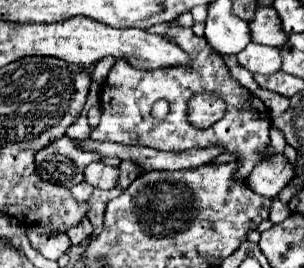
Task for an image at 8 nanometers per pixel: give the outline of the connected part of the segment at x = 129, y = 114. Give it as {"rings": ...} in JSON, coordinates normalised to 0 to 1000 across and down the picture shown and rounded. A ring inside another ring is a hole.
{"rings":[[[582,90],[563,97],[563,112],[543,127],[556,149],[576,149],[576,164],[589,164],[609,194],[628,194],[628,239],[622,254],[536,254],[536,269],[457,269],[444,254],[424,254],[424,239],[405,239],[405,224],[378,231],[378,246],[365,254],[352,299],[332,321],[326,343],[326,381],[332,381],[332,455],[326,470],[299,493],[306,522],[359,522],[372,515],[378,530],[398,537],[457,537],[457,545],[490,545],[510,560],[556,560],[556,567],[595,567],[595,560],[628,560],[628,552],[688,552],[688,545],[720,545],[734,552],[734,567],[773,575],[780,582],[780,642],[766,657],[773,679],[806,679],[819,664],[819,649],[832,642],[832,627],[865,604],[878,590],[878,545],[885,545],[885,485],[891,485],[891,433],[872,403],[872,388],[845,366],[826,358],[826,343],[813,343],[799,321],[786,321],[786,306],[766,299],[766,284],[753,276],[747,239],[734,231],[727,209],[701,201],[688,187],[688,164],[674,142],[648,142],[635,127],[628,104],[595,104]],[[635,351],[707,351],[720,366],[734,366],[740,381],[740,433],[727,448],[714,448],[701,470],[688,478],[641,478],[622,455],[622,373],[635,366]],[[523,366],[549,366],[563,388],[556,425],[536,448],[516,448],[497,433],[497,396],[523,373]]]}

